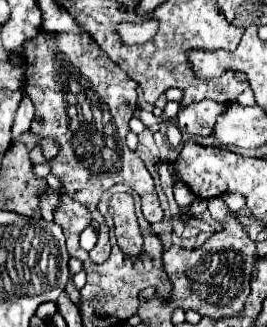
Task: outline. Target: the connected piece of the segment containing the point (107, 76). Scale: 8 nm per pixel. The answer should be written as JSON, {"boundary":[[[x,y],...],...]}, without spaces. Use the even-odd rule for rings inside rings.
{"boundary":[[[40,32],[36,38],[26,42],[24,52],[28,62],[24,90],[28,92],[28,96],[36,106],[36,116],[32,120],[30,130],[40,136],[50,136],[60,144],[60,154],[54,160],[50,160],[52,174],[64,182],[66,194],[76,202],[82,202],[92,212],[92,218],[100,222],[98,242],[90,250],[90,258],[96,264],[106,262],[108,260],[108,226],[104,222],[104,216],[96,208],[106,190],[110,190],[114,184],[128,184],[142,198],[144,218],[150,224],[160,222],[164,218],[150,172],[146,170],[144,162],[126,146],[126,134],[130,130],[128,122],[136,110],[138,84],[120,66],[116,66],[108,58],[108,54],[104,54],[100,46],[86,34],[58,34],[56,38],[48,38],[44,32]]]}

